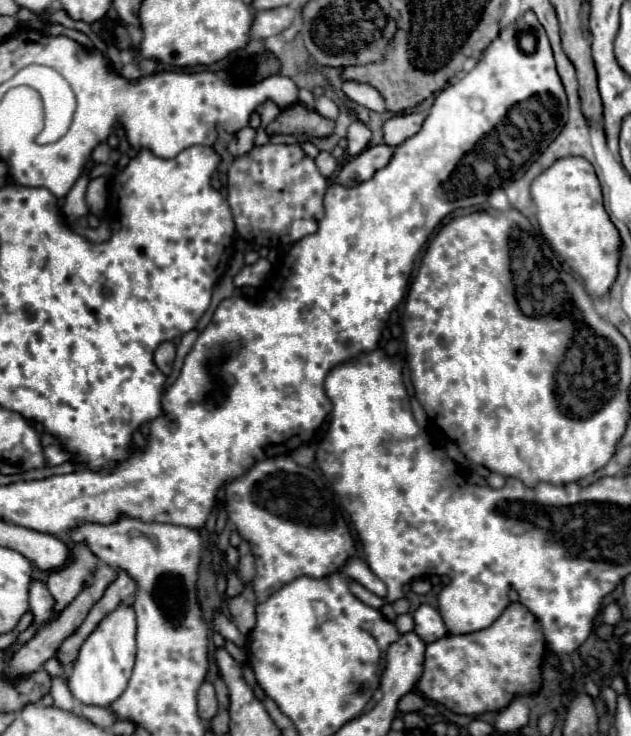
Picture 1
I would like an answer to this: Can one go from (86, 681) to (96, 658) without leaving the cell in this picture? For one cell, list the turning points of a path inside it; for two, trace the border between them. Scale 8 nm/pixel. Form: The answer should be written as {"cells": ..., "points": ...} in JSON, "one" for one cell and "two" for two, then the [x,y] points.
{"cells":"one","points":[[86,670]]}

